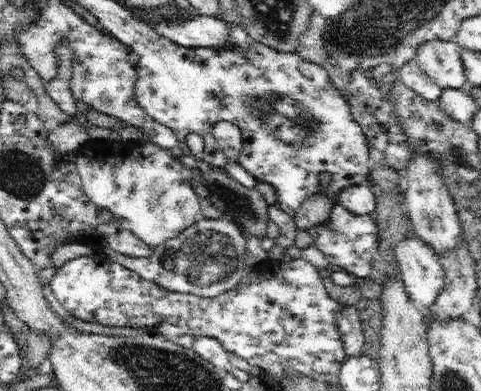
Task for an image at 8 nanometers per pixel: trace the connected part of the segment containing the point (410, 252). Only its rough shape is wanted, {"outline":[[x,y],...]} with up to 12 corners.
{"outline":[[413,233],[394,250],[409,300],[425,311],[444,287],[441,257]]}

